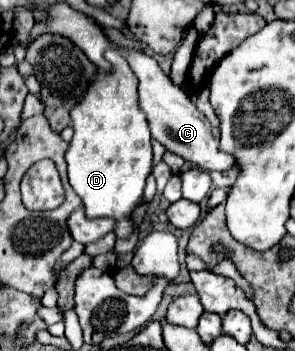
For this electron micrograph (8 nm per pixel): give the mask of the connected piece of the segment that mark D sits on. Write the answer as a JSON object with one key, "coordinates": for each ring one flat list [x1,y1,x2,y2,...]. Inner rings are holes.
{"coordinates":[[106,51,106,59,112,63,112,73,98,73,92,85,88,87,84,99,80,105,72,109,72,127,74,137,70,141,70,147,66,151,66,163,68,163,68,179,76,195,80,195,84,203,84,213,88,219,98,217,110,217,116,221,114,233,120,239,128,239,134,231,132,213,142,201,142,193,146,187,146,179,152,173,152,145,150,145,150,129,144,121,144,113,138,107,136,101,136,77,130,71,126,59,116,51]]}

